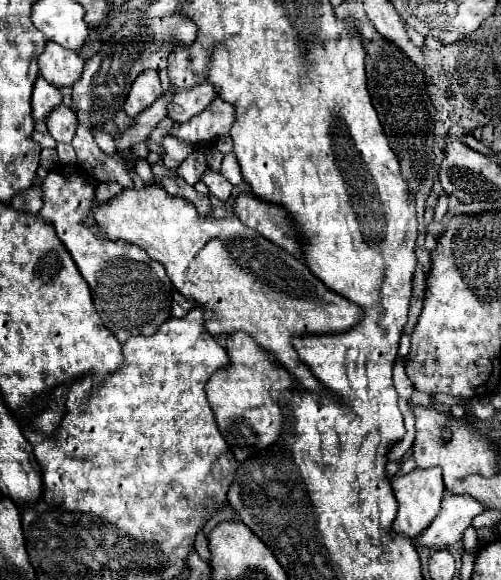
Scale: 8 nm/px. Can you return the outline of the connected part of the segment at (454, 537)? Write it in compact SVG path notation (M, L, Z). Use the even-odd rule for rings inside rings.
M445 496L437 518L431 526L419 536L419 544L423 546L439 546L439 544L453 544L463 538L471 520L485 512L485 506L477 502L473 496Z

